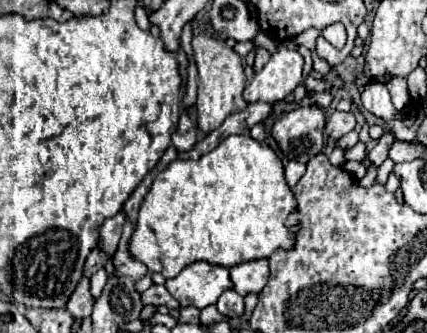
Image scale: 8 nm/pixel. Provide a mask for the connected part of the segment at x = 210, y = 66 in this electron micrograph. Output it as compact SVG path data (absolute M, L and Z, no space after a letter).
M200 32L192 36L192 48L194 48L194 64L200 76L198 100L196 100L198 128L208 134L216 130L230 114L246 108L246 100L242 98L242 92L246 88L246 76L242 68L242 58L232 48L228 48L222 38Z

